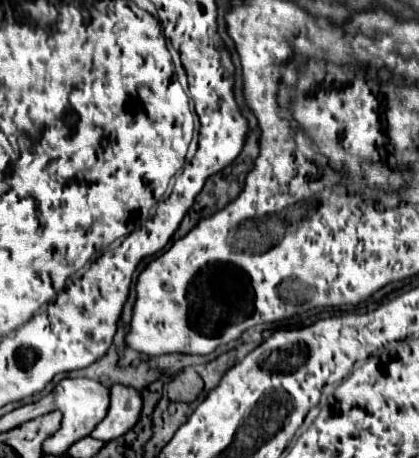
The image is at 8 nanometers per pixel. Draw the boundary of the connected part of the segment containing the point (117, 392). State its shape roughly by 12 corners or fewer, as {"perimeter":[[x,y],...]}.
{"perimeter":[[114,384],[108,416],[92,438],[124,436],[142,410],[136,388]]}

